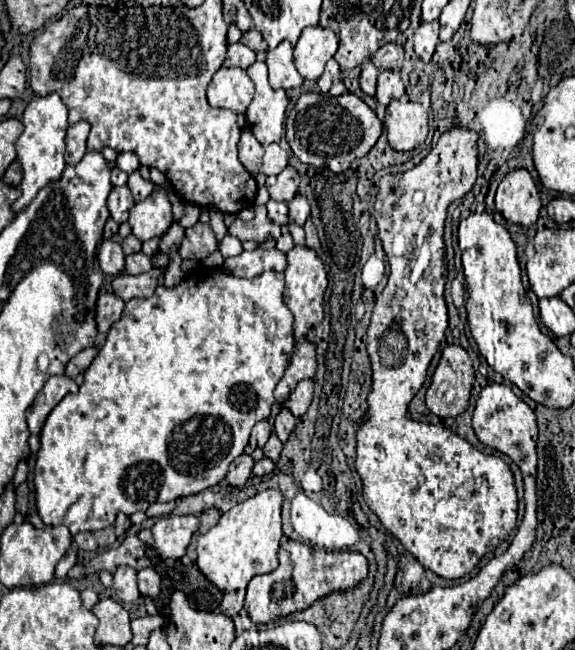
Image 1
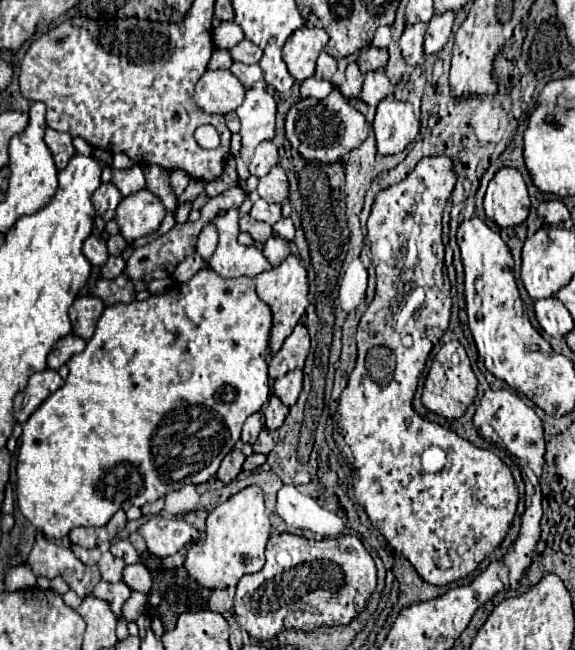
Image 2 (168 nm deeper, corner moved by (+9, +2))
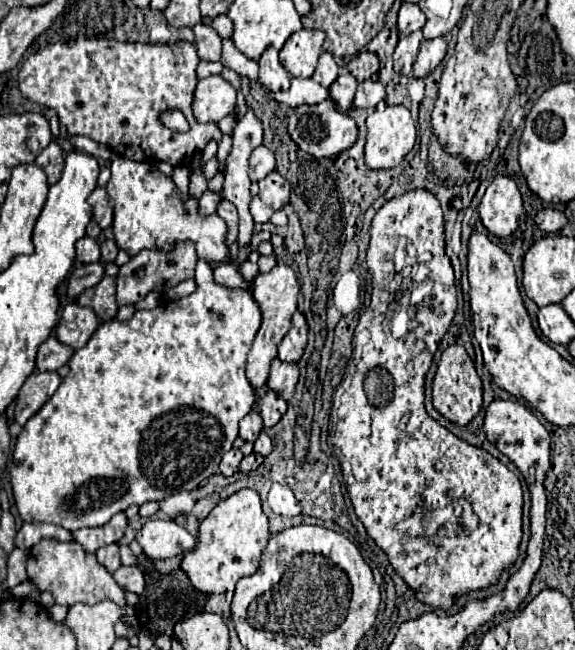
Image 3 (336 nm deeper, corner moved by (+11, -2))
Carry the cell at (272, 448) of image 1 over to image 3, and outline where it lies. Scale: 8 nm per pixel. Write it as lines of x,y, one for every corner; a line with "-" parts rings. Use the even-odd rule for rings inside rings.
261,432
255,440
255,452
261,456
267,456
271,452
271,438
267,436
267,432

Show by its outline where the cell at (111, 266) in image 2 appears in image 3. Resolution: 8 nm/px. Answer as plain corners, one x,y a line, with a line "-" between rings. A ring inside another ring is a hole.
103,262
77,266
67,278
67,294
71,298
77,298
83,290
97,286
101,282
101,278
103,278
103,272
105,272
105,264

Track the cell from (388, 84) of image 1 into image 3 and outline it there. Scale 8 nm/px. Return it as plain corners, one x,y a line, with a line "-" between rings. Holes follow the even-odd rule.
365,80
357,86
353,106
371,108
371,106
377,106
381,100
385,100
385,86
379,80

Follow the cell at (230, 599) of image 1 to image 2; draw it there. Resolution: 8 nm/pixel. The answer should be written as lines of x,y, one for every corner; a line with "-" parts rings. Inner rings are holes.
236,588
216,589
212,591
211,598
209,598
208,608
213,612
225,614
233,610
233,599

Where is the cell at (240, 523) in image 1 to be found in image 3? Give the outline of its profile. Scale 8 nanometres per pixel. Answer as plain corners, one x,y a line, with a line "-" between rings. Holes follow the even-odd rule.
239,490
219,502
199,526
197,546
185,552
181,568
191,584
205,594
233,594
235,584
243,576
251,576
259,568
259,558
269,540
267,516
261,510
261,498
255,490

